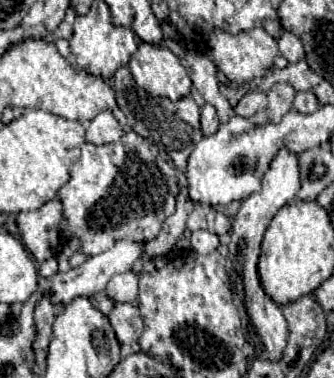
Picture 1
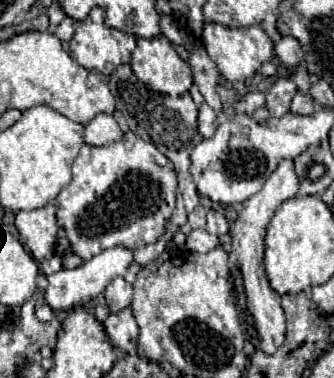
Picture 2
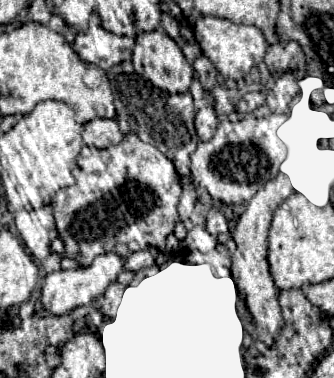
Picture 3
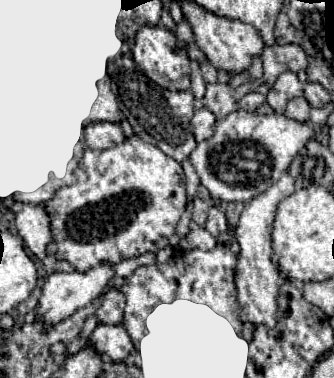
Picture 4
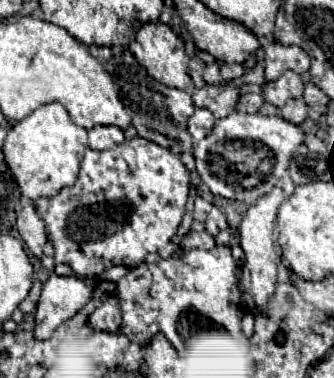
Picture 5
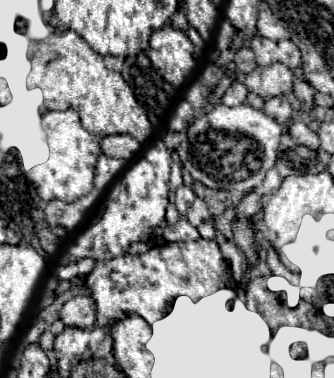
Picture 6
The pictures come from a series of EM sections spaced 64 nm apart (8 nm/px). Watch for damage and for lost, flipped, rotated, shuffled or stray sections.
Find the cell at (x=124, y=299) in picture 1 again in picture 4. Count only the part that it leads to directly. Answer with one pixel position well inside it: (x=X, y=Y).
(x=113, y=308)

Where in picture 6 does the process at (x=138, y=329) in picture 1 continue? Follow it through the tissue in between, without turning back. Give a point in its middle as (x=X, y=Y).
(x=73, y=343)

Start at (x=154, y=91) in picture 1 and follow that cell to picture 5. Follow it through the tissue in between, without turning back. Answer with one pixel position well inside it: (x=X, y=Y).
(x=159, y=50)

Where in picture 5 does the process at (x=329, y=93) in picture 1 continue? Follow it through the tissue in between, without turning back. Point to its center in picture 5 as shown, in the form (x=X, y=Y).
(x=315, y=97)

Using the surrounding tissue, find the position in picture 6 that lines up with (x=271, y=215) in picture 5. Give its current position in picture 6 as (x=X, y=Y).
(x=257, y=208)

